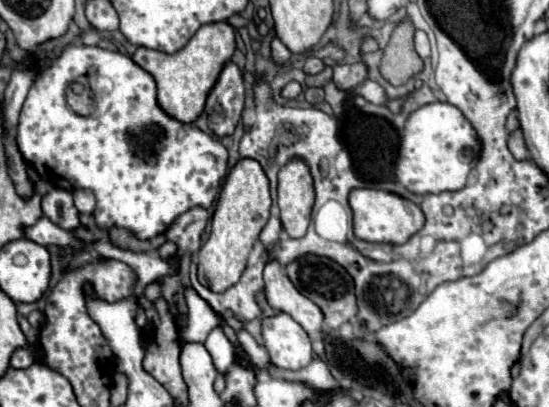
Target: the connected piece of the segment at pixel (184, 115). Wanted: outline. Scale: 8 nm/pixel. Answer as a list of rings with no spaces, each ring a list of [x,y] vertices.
[[[227,22],[203,24],[193,38],[175,54],[151,50],[139,46],[131,60],[149,72],[157,82],[157,104],[179,122],[193,124],[195,118],[203,112],[209,90],[213,88],[223,64],[231,58],[235,50],[235,30]]]

